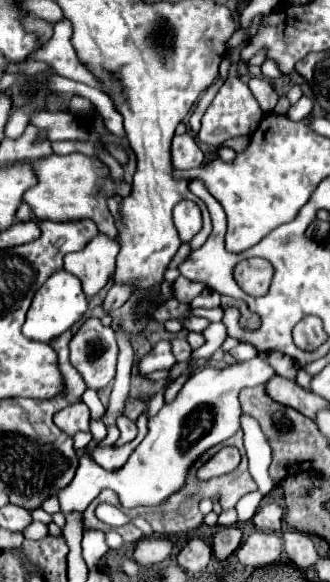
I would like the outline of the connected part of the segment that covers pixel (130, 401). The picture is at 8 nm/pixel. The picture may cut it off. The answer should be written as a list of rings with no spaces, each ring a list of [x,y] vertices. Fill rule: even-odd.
[[[129,396],[127,398],[127,404],[125,404],[125,416],[129,420],[137,420],[143,412],[147,410],[147,402],[141,398],[141,396]]]

